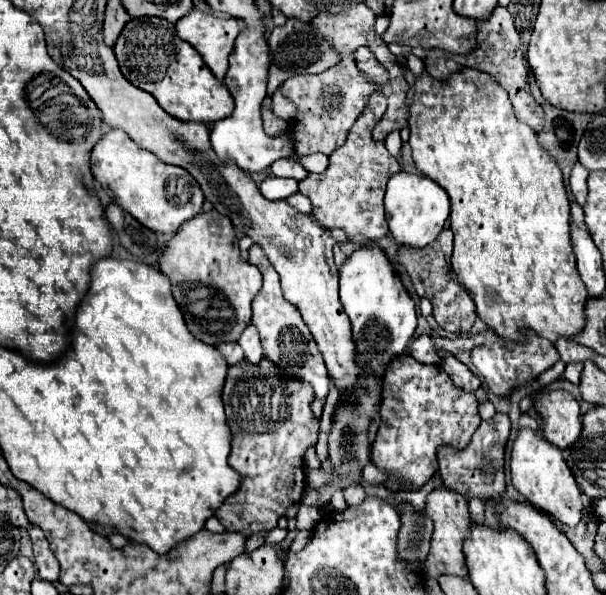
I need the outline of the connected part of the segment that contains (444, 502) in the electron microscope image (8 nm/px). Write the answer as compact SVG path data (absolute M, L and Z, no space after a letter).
M437 487L429 493L427 497L427 507L425 513L433 519L435 531L431 539L431 551L425 563L425 573L427 577L437 579L439 575L457 575L457 577L467 577L467 565L465 565L465 555L463 555L463 541L469 537L469 511L467 511L467 499L455 491L449 491L447 487Z

